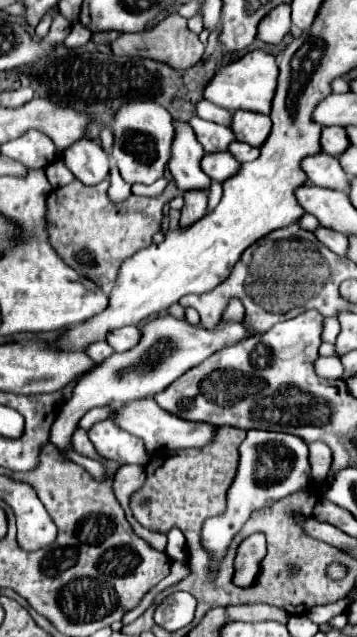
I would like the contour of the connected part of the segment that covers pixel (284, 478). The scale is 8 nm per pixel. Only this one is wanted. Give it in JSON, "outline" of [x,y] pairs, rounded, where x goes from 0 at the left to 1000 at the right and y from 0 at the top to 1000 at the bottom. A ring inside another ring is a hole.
{"outline":[[[697,675],[692,688],[669,700],[669,732],[664,744],[636,772],[636,801],[619,810],[580,813],[563,826],[563,857],[585,867],[585,901],[602,904],[613,895],[619,879],[636,870],[636,860],[653,841],[675,832],[692,819],[697,807],[742,791],[776,788],[810,776],[854,769],[871,763],[871,732],[866,732],[866,710],[860,697],[821,681],[793,678],[737,678],[737,675]]]}

